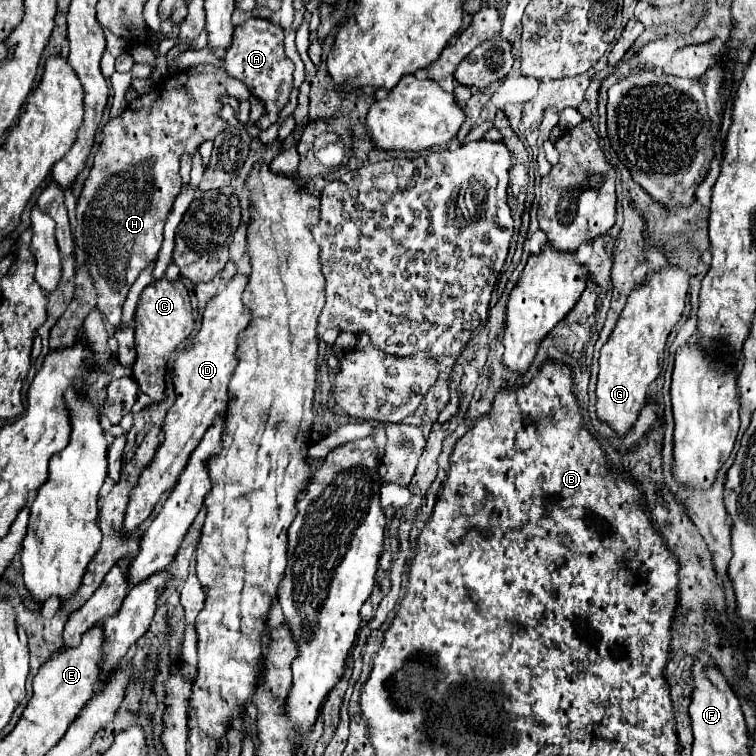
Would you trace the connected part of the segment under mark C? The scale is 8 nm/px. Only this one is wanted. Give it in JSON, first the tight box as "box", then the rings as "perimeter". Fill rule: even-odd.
{"box":[133,281,193,401],"perimeter":[[[153,281],[149,287],[143,289],[137,309],[135,309],[135,349],[137,359],[133,363],[133,379],[137,381],[139,389],[147,393],[153,401],[161,401],[165,397],[165,365],[171,353],[181,345],[189,333],[193,331],[193,309],[189,291],[185,289],[183,281]]]}

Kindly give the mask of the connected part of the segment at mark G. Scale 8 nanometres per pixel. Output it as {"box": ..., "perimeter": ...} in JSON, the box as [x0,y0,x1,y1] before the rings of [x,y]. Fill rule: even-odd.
{"box":[597,267,689,437],"perimeter":[[[665,267],[645,283],[633,289],[629,301],[599,357],[599,379],[597,379],[597,419],[607,423],[617,437],[623,437],[633,429],[639,411],[645,405],[649,385],[659,377],[665,343],[685,307],[685,295],[689,289],[689,273],[679,267]]]}

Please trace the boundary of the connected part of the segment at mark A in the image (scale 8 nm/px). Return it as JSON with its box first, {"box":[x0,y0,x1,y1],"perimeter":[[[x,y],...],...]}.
{"box":[225,17,295,129],"perimeter":[[[251,17],[243,25],[235,27],[233,43],[225,53],[227,73],[235,79],[241,79],[249,87],[249,91],[265,103],[265,115],[257,121],[257,125],[261,125],[261,129],[267,129],[269,125],[277,123],[277,113],[289,101],[289,93],[293,87],[295,65],[285,55],[283,37],[285,37],[285,31],[281,25],[277,25],[269,19]]]}

